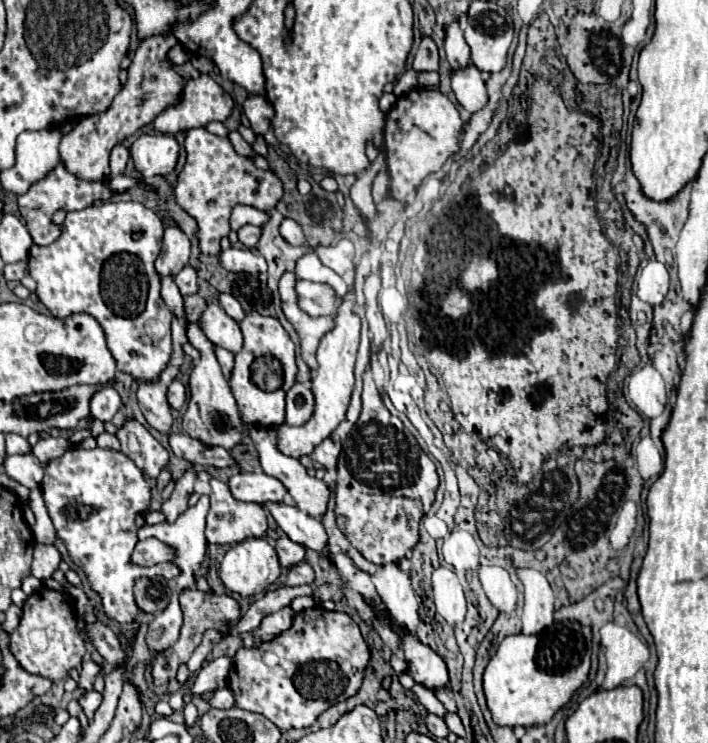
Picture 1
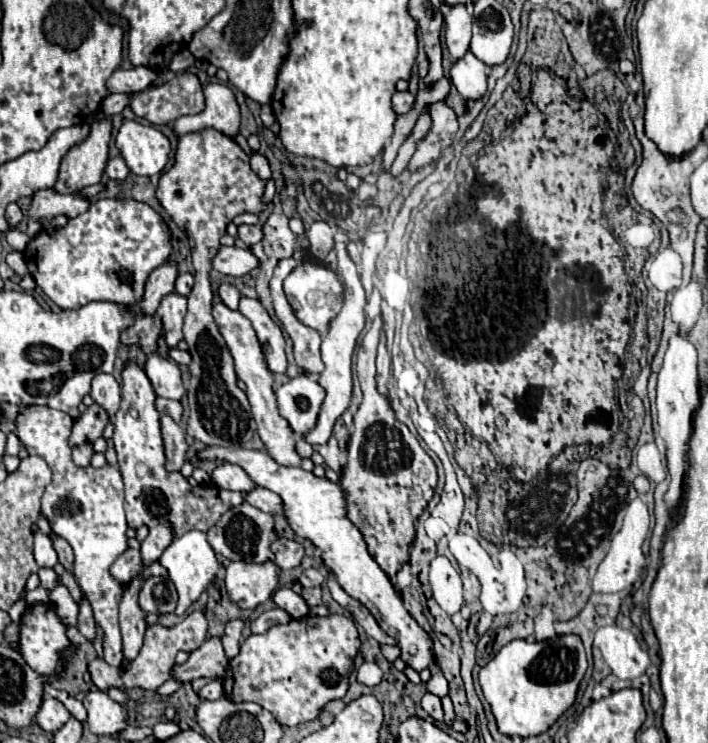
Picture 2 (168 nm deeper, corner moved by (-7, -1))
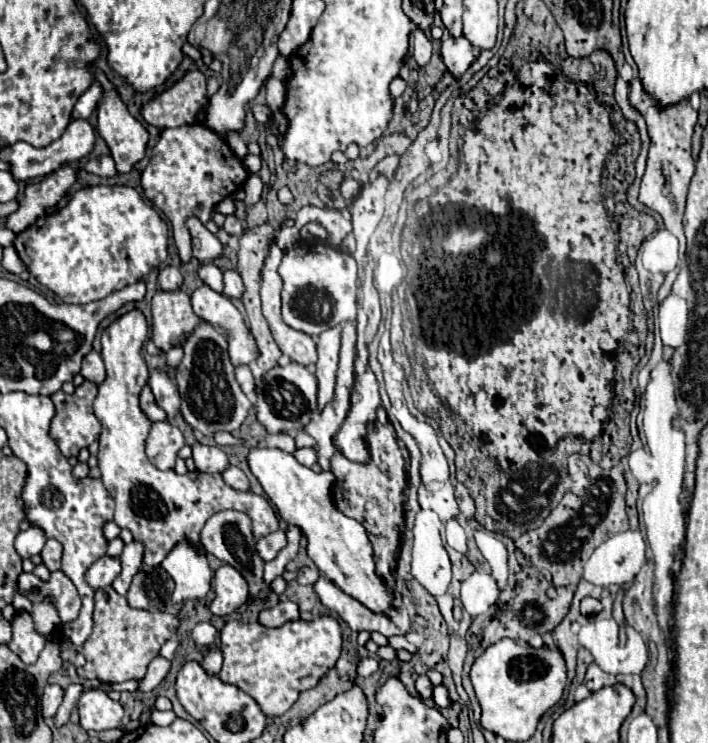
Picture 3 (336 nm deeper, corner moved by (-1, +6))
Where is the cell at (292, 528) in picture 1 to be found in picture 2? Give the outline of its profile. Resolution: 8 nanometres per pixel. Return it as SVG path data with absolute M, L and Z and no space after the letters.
M255 487L249 495L245 495L245 501L255 505L257 509L269 513L269 515L283 515L283 501L279 495L263 489L263 487Z

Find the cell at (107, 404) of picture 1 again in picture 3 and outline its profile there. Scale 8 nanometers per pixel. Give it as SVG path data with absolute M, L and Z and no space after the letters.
M91 348L91 352L83 358L81 362L81 374L85 380L91 380L95 384L101 384L103 382L103 376L105 376L105 364L103 364L103 358L97 350Z

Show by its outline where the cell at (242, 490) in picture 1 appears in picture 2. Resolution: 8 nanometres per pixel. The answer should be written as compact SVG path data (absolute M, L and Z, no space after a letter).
M223 463L219 465L211 479L215 481L217 487L221 489L229 489L229 491L239 491L239 493L249 493L253 491L257 485L251 481L251 477L239 467L239 465L231 465L231 463Z

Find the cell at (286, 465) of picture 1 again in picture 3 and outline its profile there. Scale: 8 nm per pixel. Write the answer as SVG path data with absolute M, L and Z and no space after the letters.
M199 286L191 294L193 312L213 326L219 326L229 342L229 356L233 366L251 364L257 358L255 340L243 322L239 310L231 304L225 294L211 290L209 286Z

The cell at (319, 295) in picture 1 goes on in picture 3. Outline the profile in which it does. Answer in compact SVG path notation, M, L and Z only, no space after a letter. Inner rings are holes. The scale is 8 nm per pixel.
M303 242L283 254L283 260L279 264L279 274L283 278L281 312L287 326L299 332L305 332L309 336L319 336L327 328L355 320L359 280L357 280L357 262L349 252L343 252L341 248L333 248L325 242ZM305 288L325 292L325 302L329 302L329 308L331 308L329 316L321 314L321 320L315 320L315 316L305 316L295 308L295 296L299 290L305 290Z

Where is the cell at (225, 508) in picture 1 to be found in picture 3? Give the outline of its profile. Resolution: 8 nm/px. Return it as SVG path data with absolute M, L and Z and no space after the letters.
M225 510L225 512L217 512L215 516L211 516L205 524L205 528L201 530L201 542L205 546L205 550L209 554L213 554L215 558L219 558L221 562L233 566L249 584L249 598L253 602L257 600L267 600L269 598L269 584L265 584L263 580L263 560L259 558L259 554L255 552L255 538L251 532L251 520L247 514L243 512L235 512L235 510Z

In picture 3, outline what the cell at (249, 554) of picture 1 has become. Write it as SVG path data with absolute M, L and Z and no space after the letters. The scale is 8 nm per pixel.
M223 564L215 572L215 594L217 598L209 604L209 610L215 616L227 616L247 602L247 582L235 568Z

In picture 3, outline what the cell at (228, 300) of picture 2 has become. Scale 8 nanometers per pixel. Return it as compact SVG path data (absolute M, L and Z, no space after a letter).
M203 264L199 268L199 278L215 292L223 292L223 274L215 264Z

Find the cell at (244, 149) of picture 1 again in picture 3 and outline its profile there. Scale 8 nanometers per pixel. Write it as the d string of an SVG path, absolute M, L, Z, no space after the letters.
M251 174L251 180L245 184L245 206L253 206L253 204L257 204L259 202L259 198L261 198L261 188L263 188L263 184L261 184L261 180L259 180L259 176L257 174Z

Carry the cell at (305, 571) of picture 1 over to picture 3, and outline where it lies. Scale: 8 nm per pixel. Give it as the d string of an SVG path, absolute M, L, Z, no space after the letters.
M301 568L297 572L297 582L299 584L315 584L317 578L319 578L319 570L315 570L315 568Z

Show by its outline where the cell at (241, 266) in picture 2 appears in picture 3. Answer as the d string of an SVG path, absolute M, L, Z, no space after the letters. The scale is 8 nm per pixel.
M189 216L185 220L185 226L191 234L191 244L193 244L193 250L191 254L199 260L199 262L205 262L205 260L215 260L217 256L223 254L223 244L205 228L205 224L195 218L195 216Z

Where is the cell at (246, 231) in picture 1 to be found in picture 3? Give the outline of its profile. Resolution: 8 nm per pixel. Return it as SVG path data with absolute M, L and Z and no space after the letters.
M227 216L225 218L223 229L230 235L240 236L244 232L242 223L235 216Z

